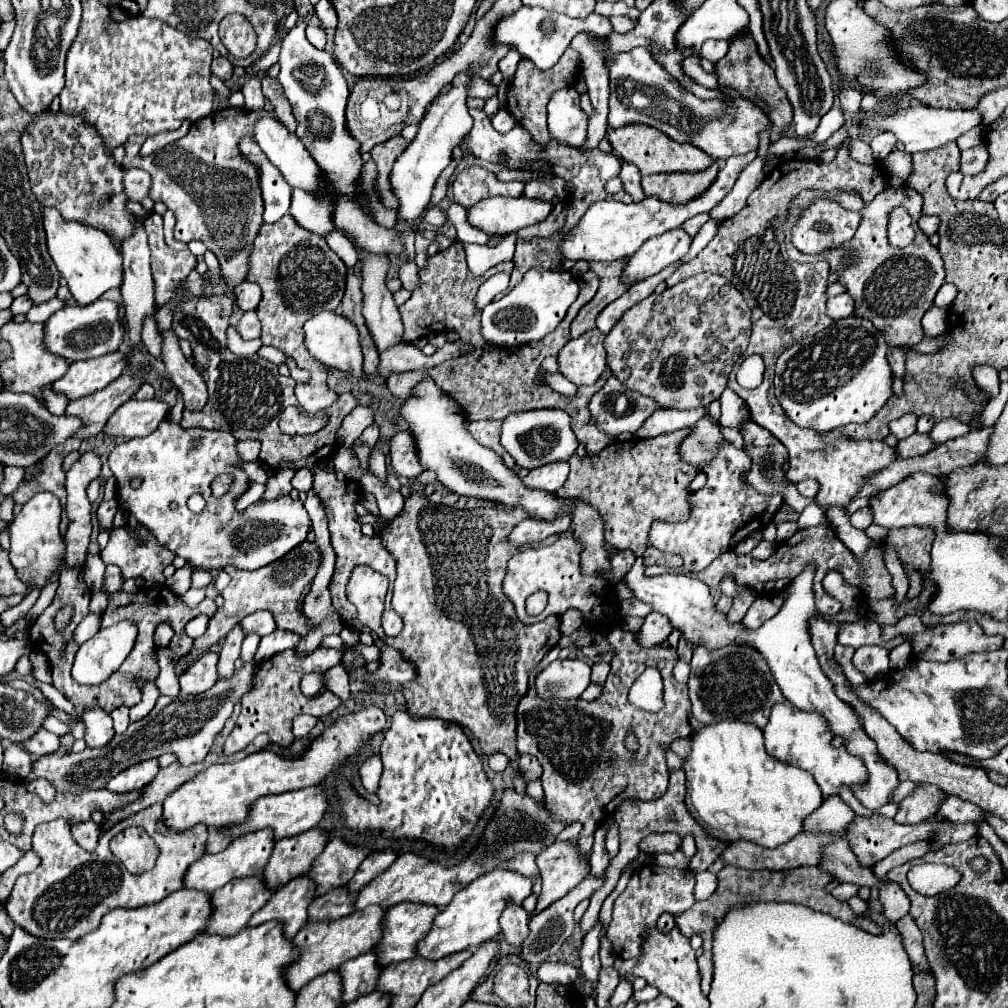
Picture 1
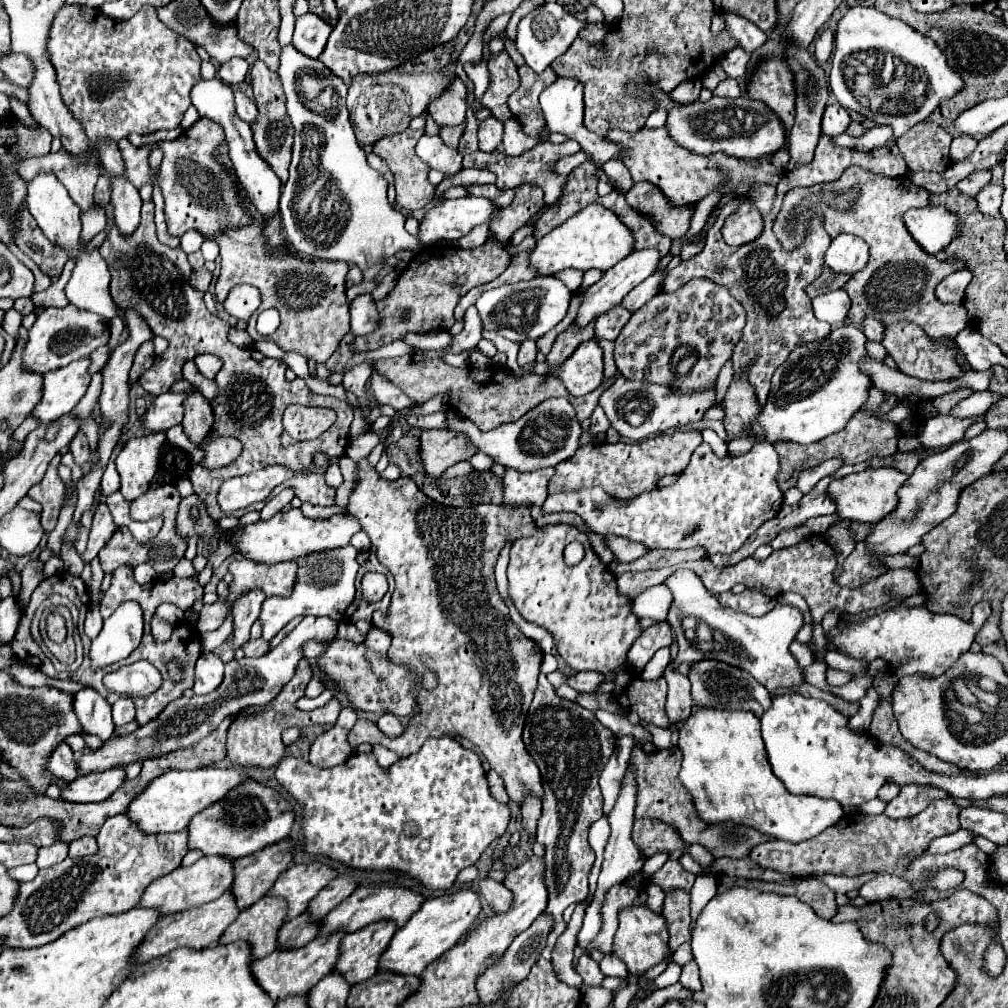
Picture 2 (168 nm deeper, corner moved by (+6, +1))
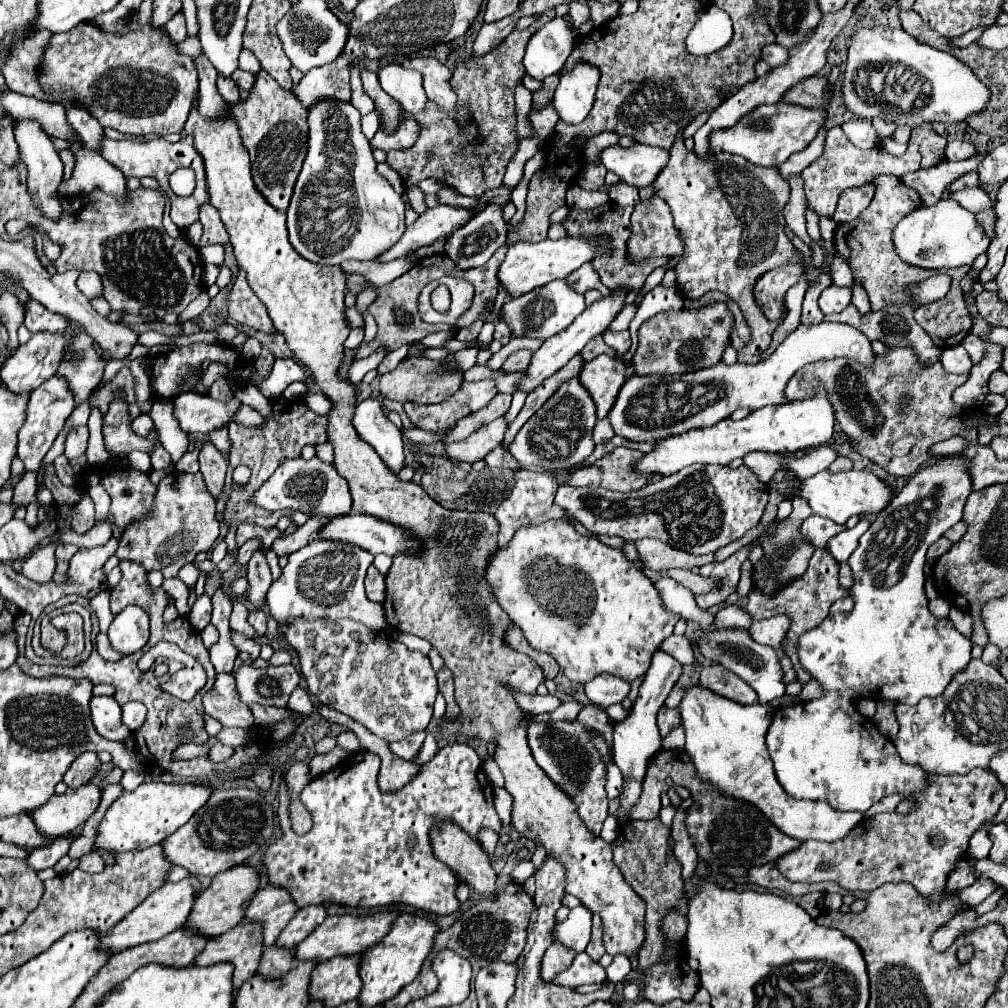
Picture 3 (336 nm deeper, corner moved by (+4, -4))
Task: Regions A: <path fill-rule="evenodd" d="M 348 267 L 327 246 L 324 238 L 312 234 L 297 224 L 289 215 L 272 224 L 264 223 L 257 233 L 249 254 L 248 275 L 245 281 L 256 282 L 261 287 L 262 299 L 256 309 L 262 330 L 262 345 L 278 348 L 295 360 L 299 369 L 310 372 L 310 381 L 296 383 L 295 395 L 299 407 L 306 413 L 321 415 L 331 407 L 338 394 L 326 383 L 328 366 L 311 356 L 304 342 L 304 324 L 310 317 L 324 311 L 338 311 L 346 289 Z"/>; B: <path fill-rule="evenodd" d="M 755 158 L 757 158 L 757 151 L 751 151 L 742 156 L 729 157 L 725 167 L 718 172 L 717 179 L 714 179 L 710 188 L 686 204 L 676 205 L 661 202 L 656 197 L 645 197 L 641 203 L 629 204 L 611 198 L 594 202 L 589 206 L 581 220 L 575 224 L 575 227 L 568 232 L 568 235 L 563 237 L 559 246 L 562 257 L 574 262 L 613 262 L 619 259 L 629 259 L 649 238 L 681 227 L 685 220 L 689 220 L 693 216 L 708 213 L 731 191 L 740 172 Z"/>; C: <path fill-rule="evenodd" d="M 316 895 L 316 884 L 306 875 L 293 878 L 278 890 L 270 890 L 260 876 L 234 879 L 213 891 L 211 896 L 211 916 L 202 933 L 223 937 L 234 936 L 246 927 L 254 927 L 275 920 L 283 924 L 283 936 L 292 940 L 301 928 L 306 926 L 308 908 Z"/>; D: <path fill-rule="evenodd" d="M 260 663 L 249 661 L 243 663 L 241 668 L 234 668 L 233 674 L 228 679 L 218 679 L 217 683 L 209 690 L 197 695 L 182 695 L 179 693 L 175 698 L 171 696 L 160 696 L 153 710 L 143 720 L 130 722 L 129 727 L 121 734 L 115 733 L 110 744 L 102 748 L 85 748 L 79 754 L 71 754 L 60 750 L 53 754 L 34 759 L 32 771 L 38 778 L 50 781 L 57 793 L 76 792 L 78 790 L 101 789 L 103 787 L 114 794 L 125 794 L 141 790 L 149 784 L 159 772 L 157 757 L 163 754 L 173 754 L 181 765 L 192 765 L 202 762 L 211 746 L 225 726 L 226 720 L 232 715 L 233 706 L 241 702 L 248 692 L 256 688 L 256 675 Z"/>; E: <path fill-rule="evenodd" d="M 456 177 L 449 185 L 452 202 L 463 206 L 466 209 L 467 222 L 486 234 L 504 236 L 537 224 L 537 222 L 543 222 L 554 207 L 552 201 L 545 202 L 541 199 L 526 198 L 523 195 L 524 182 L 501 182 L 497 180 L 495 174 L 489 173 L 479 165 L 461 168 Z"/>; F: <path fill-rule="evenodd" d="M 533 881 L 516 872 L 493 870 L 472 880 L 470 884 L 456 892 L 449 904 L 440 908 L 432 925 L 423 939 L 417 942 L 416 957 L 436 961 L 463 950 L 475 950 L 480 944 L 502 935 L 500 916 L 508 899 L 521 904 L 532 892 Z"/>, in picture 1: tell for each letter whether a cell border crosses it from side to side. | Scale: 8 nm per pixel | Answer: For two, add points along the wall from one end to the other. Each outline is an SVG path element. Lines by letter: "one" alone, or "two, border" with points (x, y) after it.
A: one
B: one
C: two, border (275, 891), (248, 920), (247, 926)
D: two, border (155, 759), (145, 759), (119, 771), (105, 786)
E: two, border (522, 195), (517, 197), (508, 197), (502, 194), (490, 195), (479, 199), (466, 209)
F: one

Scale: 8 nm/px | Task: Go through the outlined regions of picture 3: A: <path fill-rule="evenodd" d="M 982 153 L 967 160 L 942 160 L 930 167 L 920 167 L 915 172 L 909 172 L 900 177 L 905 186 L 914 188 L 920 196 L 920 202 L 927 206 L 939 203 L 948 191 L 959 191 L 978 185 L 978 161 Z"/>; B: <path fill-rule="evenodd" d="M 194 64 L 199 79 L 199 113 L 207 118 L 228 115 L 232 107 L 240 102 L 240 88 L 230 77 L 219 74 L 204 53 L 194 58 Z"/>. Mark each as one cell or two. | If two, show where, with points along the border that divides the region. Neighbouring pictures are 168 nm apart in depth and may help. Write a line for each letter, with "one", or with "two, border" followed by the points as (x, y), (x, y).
A: two, border (975, 171), (966, 171), (959, 175), (947, 187), (948, 190)
B: two, border (219, 74), (215, 81), (216, 89), (232, 106)

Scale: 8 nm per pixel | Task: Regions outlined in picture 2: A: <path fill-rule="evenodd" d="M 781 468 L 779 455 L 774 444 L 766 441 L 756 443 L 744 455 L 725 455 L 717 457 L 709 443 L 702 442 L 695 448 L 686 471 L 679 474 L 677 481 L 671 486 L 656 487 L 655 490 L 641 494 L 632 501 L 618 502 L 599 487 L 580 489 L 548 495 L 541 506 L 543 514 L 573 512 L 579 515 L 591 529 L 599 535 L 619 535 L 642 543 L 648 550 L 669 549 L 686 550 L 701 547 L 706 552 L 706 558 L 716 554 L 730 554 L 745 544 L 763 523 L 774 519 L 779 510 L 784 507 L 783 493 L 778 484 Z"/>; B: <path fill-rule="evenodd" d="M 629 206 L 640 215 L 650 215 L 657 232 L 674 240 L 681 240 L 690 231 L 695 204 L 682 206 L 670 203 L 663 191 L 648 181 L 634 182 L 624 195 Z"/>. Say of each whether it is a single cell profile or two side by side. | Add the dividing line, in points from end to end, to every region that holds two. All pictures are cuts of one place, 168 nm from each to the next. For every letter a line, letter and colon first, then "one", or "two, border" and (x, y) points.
A: one
B: one

